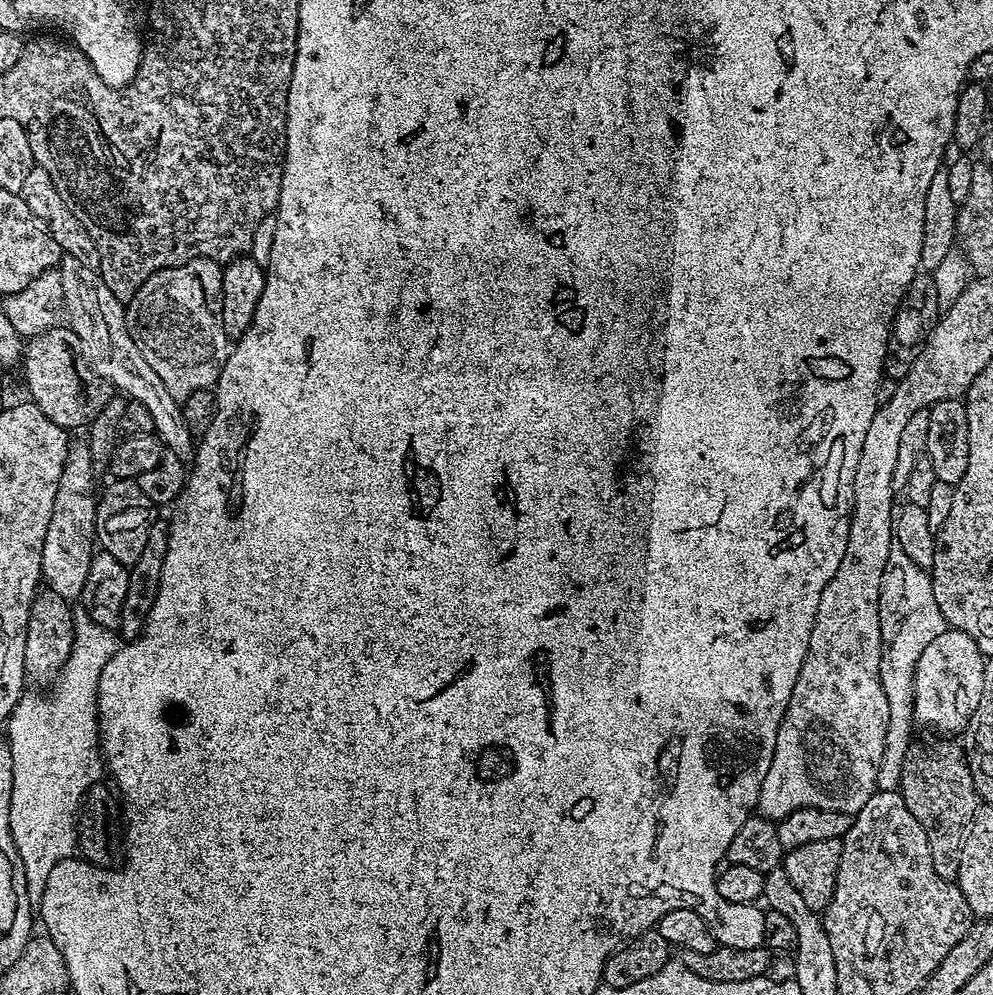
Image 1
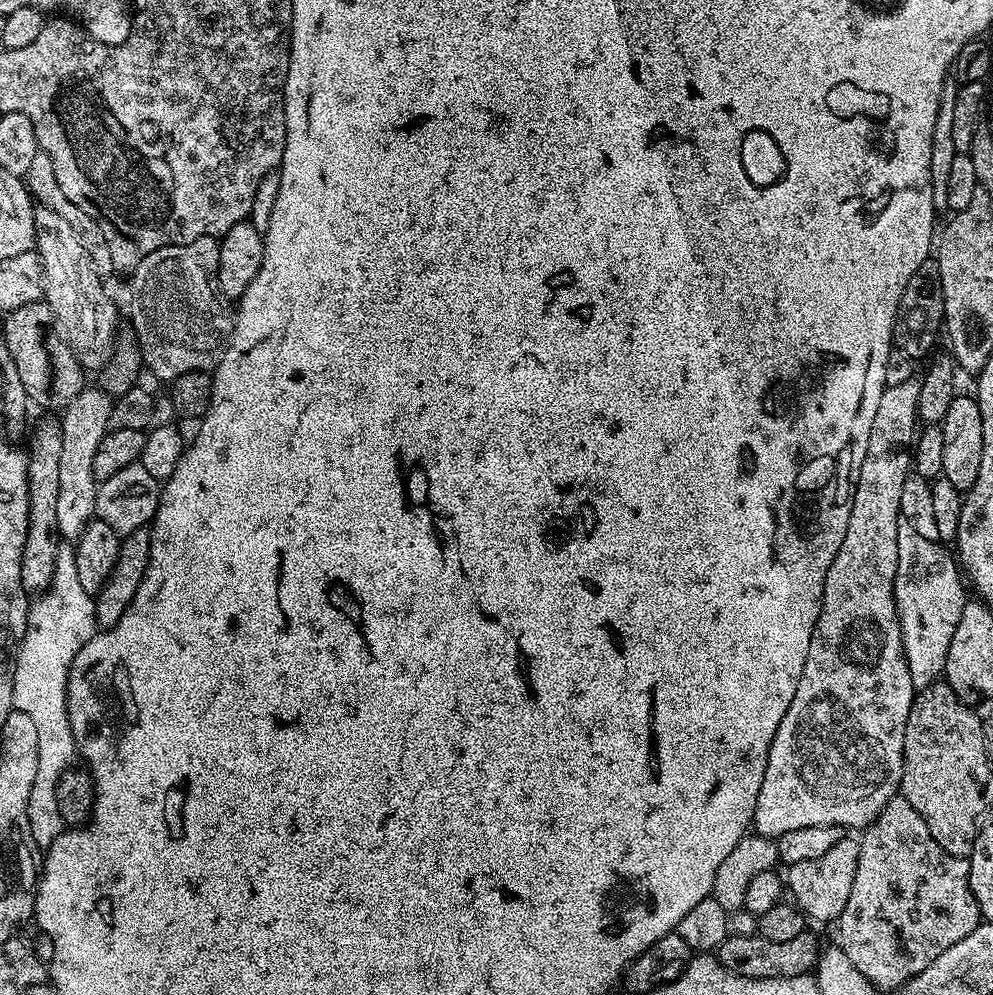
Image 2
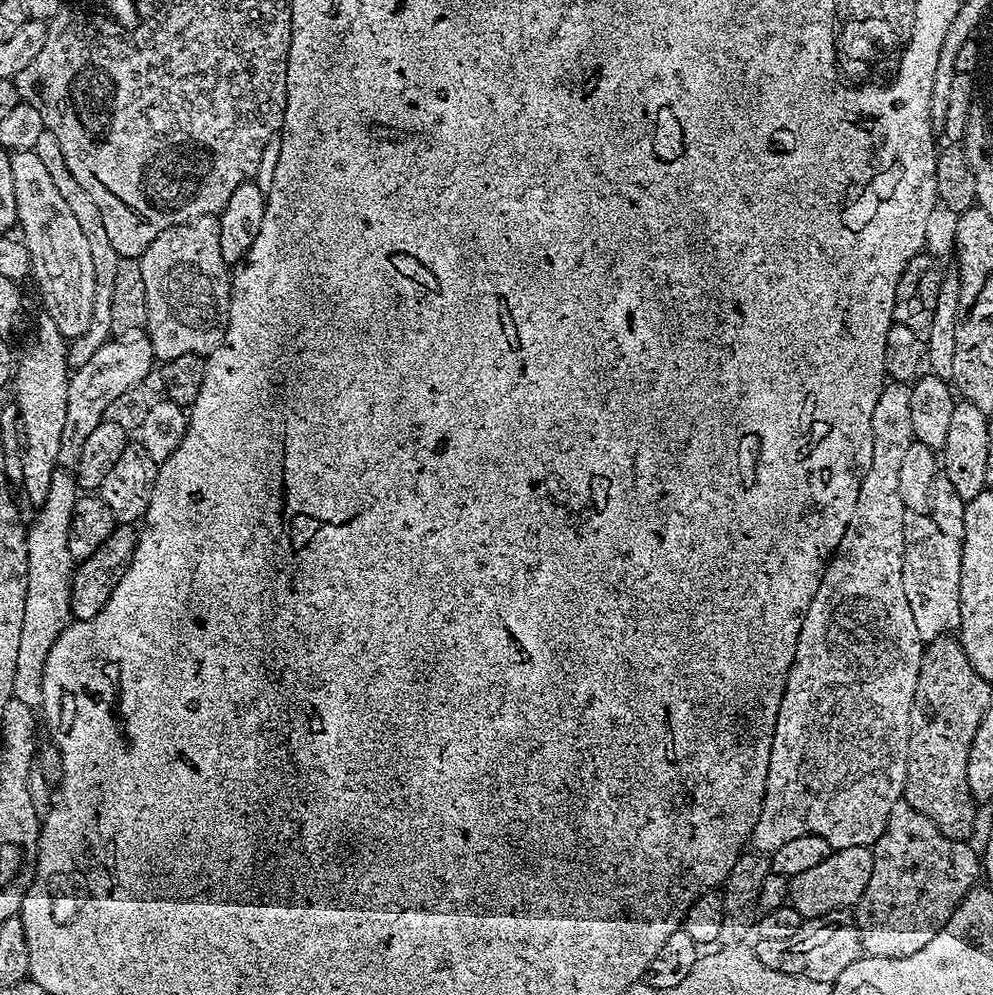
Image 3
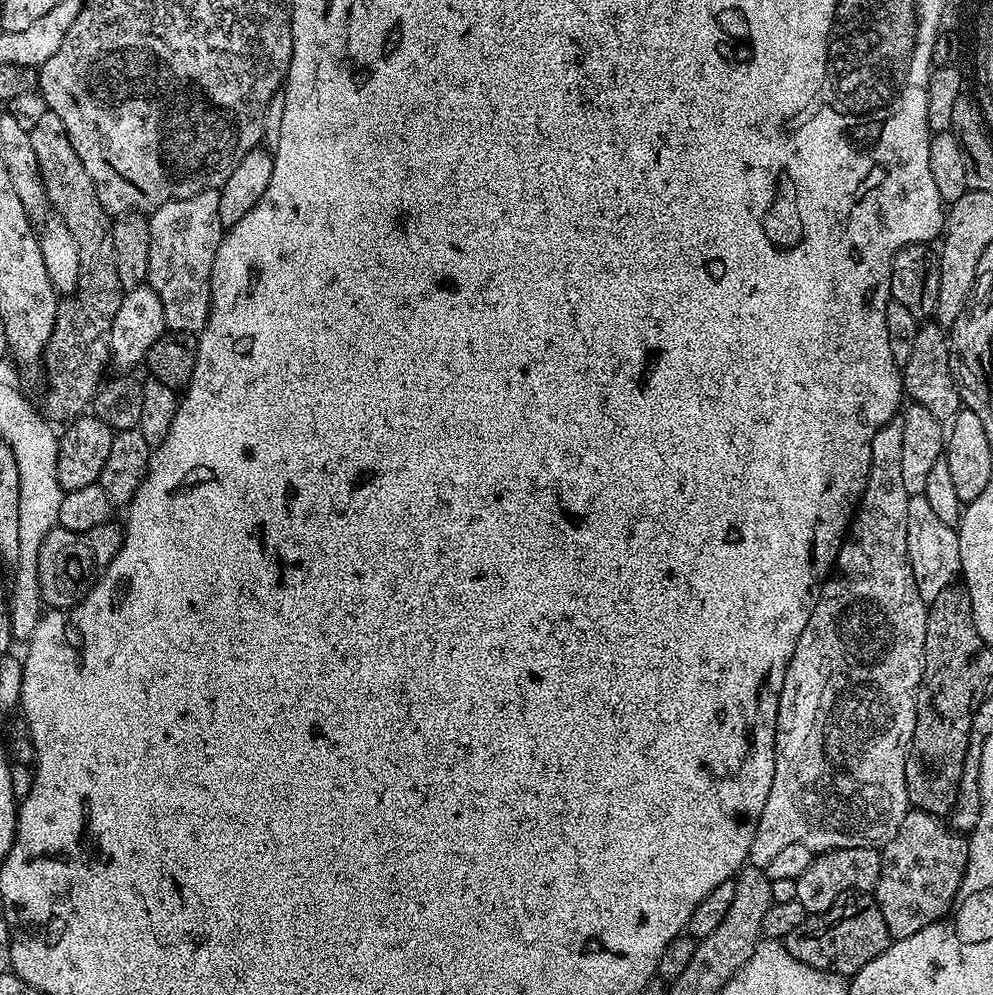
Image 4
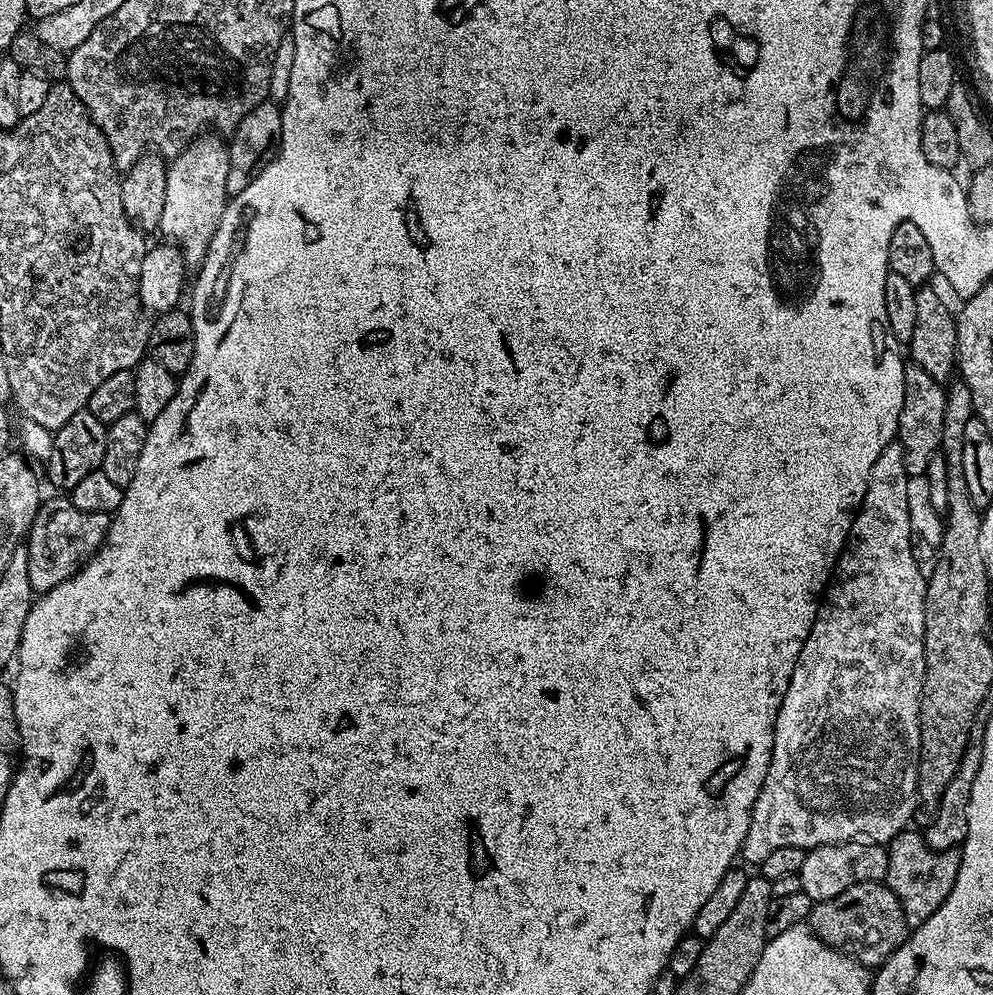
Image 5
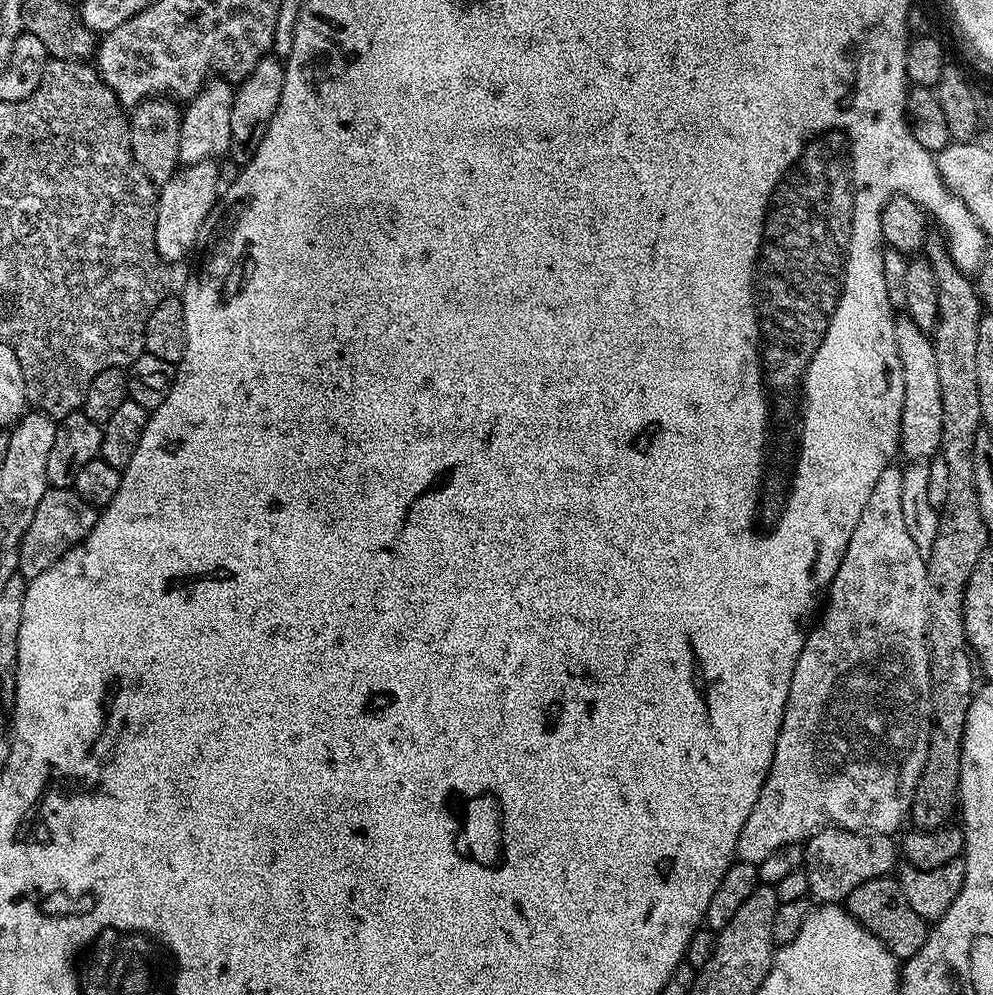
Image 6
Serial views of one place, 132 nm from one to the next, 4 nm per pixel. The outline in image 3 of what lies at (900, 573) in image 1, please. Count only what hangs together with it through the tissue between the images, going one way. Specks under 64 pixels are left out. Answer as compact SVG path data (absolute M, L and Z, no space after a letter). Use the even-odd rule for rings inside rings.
M905 511L902 518L902 534L902 590L906 590L906 602L910 602L920 639L927 642L955 633L960 627L960 541L946 538L928 514L910 511Z

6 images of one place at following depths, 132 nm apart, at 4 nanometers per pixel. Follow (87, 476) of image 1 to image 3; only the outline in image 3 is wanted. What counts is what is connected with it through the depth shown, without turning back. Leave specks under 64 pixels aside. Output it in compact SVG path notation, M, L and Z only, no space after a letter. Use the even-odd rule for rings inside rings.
M133 330L131 332L121 332L115 338L109 338L91 355L90 360L82 367L75 369L68 377L68 405L66 406L66 426L62 430L62 446L58 446L59 467L64 470L75 469L78 462L78 454L82 454L82 445L86 442L87 436L94 431L94 426L103 422L106 414L106 406L131 388L141 387L145 383L144 379L154 372L154 357L152 346L147 331Z

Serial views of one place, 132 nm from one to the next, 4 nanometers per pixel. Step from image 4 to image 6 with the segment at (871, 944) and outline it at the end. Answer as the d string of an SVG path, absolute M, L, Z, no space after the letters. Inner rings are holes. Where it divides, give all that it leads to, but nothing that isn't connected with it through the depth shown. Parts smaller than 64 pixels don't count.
M891 875L862 882L862 886L849 894L846 907L852 919L857 920L860 927L865 928L868 933L877 936L900 962L922 950L930 931L929 921L924 920L910 907L910 902L906 902L906 894L902 894L900 889L899 879Z

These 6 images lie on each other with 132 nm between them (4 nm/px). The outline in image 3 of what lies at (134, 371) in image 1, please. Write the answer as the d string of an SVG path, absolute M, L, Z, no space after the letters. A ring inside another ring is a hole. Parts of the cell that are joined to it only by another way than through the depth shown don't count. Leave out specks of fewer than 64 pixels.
M34 150L12 152L10 155L10 175L14 177L14 202L19 231L24 231L22 242L28 247L28 262L31 279L36 279L40 287L40 300L44 303L43 311L54 318L54 326L65 338L82 335L92 322L95 300L94 259L90 254L90 242L86 242L86 234L82 234L82 226L78 226L78 218L74 210L58 194L58 186L54 186L54 178L50 178L50 170L42 163L42 158Z

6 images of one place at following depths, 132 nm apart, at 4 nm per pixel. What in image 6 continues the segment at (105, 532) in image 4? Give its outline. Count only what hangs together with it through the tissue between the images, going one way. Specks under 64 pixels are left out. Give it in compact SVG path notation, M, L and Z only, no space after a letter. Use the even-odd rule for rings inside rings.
M49 487L44 493L42 502L38 502L38 510L34 510L34 518L30 518L30 526L20 543L20 566L19 574L30 581L38 578L58 562L70 551L76 548L94 530L98 512L91 504L88 504L72 488Z

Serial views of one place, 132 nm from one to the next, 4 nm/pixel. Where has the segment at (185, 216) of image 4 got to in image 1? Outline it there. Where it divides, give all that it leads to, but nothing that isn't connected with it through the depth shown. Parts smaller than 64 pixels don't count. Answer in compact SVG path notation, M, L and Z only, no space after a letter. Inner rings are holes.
M199 256L150 274L127 301L126 319L138 350L142 350L142 358L150 362L154 374L162 378L166 390L170 390L176 400L182 402L190 398L194 390L215 389L230 351L230 341L222 326L222 268L216 261Z

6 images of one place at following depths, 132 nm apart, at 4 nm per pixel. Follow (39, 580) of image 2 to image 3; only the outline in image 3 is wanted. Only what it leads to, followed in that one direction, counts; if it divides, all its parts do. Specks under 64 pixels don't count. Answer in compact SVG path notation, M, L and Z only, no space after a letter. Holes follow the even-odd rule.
M40 314L32 337L25 342L24 349L18 352L14 364L14 403L20 411L19 426L24 443L22 461L25 476L19 487L24 490L24 496L32 506L46 502L46 494L50 494L50 478L54 478L60 462L58 446L62 446L62 430L66 426L68 405L68 348L69 341L58 330L58 326L54 326L54 318Z

